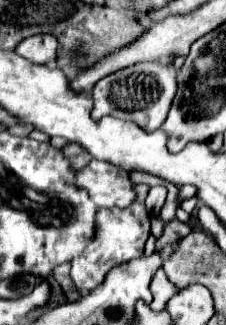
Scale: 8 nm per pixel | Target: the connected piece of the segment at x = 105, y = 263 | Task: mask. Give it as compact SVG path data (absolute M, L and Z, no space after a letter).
M136 185L136 201L128 209L100 209L98 211L98 223L100 229L96 231L94 241L88 245L88 249L72 261L70 277L80 293L88 293L94 287L98 287L106 273L124 261L130 261L132 257L140 257L144 253L144 243L150 235L150 215L144 207L144 197L148 193L148 185Z

